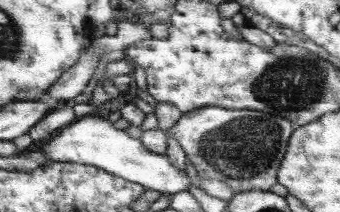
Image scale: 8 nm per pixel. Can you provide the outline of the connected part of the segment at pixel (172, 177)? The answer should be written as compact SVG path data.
M87 115L77 119L59 135L47 141L41 150L53 161L94 165L164 195L178 194L194 186L187 172L173 165L168 155L150 150L142 138L132 137L127 131L119 129L116 122L104 117Z

